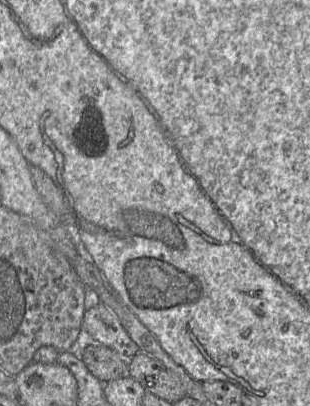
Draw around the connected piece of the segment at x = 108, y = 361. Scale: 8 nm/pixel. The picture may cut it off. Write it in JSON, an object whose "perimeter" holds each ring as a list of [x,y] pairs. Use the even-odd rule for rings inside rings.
{"perimeter":[[[93,342],[83,350],[81,360],[104,384],[128,376],[128,359],[105,345]]]}

